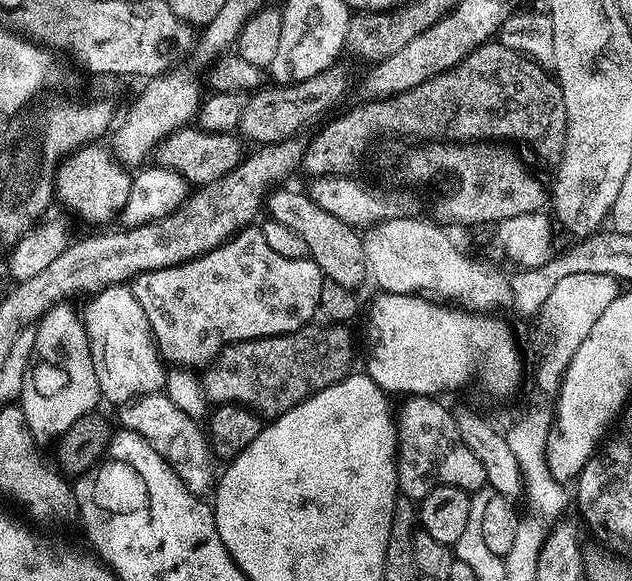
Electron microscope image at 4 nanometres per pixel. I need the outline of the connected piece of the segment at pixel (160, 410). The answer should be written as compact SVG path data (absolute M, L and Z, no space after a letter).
M157 393L154 395L141 395L135 400L134 405L124 405L119 408L120 419L125 428L130 431L137 431L155 451L160 454L164 460L169 463L174 469L176 476L181 479L186 485L186 489L190 493L204 497L213 490L214 475L212 479L212 463L214 464L214 456L209 447L209 442L206 438L202 427L195 422L193 416L187 415L182 409L178 409L178 405L174 405L174 401L168 399L167 394Z

